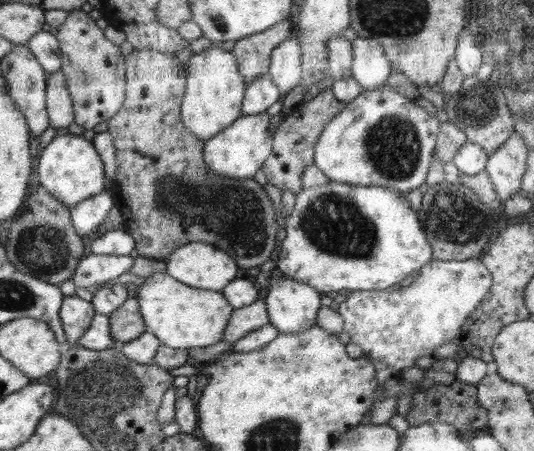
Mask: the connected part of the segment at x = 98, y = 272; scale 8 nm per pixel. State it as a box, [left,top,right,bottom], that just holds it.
[71,253,133,290]

